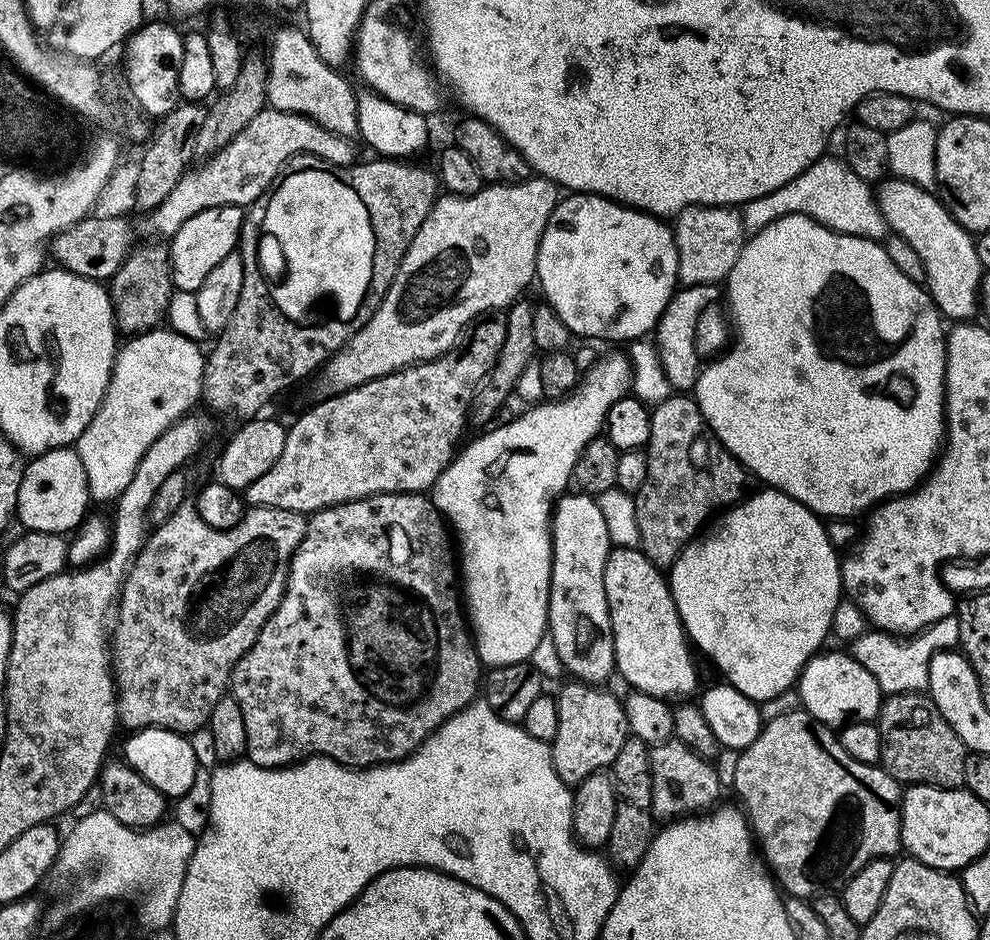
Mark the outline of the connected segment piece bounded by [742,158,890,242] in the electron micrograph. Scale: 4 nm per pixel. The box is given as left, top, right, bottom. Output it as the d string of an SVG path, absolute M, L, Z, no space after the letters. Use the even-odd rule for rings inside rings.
M828 159L814 161L807 170L798 174L798 178L790 178L786 186L778 186L778 190L770 190L770 194L762 194L762 198L754 198L743 205L745 233L760 232L778 218L809 216L811 220L833 228L835 232L861 236L863 240L883 241L889 235L890 229L869 181L858 178L858 174L854 174L854 170L850 170L850 166L843 159Z

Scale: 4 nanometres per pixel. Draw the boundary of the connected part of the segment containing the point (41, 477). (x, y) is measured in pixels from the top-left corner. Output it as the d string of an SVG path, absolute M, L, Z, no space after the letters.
M75 447L49 448L47 452L33 455L25 463L22 486L18 486L16 516L27 531L71 533L80 527L81 520L89 511L88 504L90 505L90 497L88 483L86 482L86 470L82 470L82 458L78 458Z

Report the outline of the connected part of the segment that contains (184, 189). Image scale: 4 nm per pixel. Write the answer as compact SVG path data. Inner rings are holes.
M265 106L258 114L258 118L253 118L250 121L250 126L246 126L246 130L239 132L225 148L207 157L203 162L200 162L200 165L197 163L195 167L180 177L178 186L174 190L170 190L170 194L157 208L151 209L149 216L152 217L149 218L148 224L158 235L171 238L178 230L178 226L182 226L182 222L186 222L186 218L194 218L194 214L202 214L202 210L214 206L238 206L239 208L251 206L270 187L273 178L284 169L284 165L294 156L301 154L316 156L320 160L341 166L353 163L357 156L355 150L352 149L352 143L353 141L349 137L334 134L304 116L299 116L293 112L280 112L274 107Z

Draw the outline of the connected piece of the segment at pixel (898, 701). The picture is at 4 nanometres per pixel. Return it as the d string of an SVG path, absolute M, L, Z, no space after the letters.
M900 692L896 696L888 696L880 705L878 717L880 733L882 734L882 754L880 764L900 781L901 785L929 784L935 788L962 788L966 774L966 758L970 755L964 747L962 738L950 730L950 722L942 718L938 706L931 696L924 692Z

